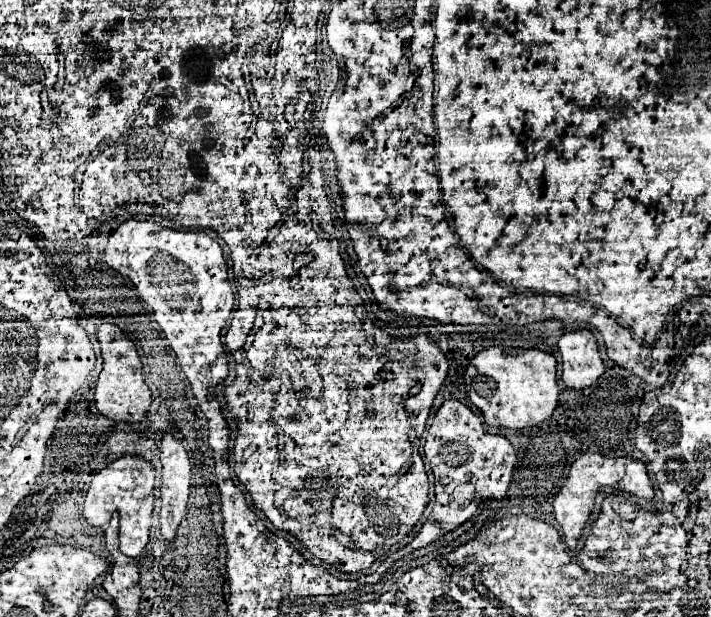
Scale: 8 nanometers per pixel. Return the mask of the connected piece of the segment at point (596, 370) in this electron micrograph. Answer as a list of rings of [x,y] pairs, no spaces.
[[[590,330],[566,332],[558,340],[562,356],[562,380],[570,388],[586,388],[604,374],[604,362]]]

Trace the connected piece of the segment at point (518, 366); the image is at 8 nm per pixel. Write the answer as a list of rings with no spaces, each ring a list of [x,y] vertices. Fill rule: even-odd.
[[[496,346],[480,350],[468,364],[464,372],[464,384],[470,402],[484,414],[484,420],[490,426],[504,426],[512,430],[522,430],[538,426],[548,420],[558,404],[558,386],[556,386],[556,358],[542,350],[520,350],[520,354],[508,354]]]

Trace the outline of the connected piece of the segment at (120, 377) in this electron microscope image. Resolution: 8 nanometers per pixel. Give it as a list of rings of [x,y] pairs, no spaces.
[[[102,324],[98,328],[98,342],[102,346],[104,368],[102,368],[98,382],[96,382],[96,394],[94,394],[96,408],[100,410],[100,414],[104,414],[112,420],[132,422],[134,416],[146,414],[148,406],[152,402],[150,390],[142,378],[140,356],[136,352],[134,344],[124,336],[124,332],[116,324]]]

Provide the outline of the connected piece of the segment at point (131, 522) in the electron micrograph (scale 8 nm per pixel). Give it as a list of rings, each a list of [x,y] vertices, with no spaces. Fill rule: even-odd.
[[[126,454],[110,462],[94,476],[84,498],[84,518],[94,526],[106,526],[112,514],[120,512],[120,552],[130,558],[140,556],[140,552],[148,544],[148,530],[154,510],[154,482],[156,470],[152,468],[152,464],[142,456]]]

